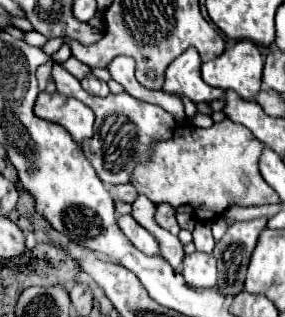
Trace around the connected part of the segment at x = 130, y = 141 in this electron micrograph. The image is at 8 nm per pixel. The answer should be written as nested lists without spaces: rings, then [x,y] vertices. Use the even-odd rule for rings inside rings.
[[[53,64],[53,78],[55,78],[57,90],[61,94],[81,100],[83,104],[87,104],[95,112],[95,134],[89,140],[85,140],[81,146],[83,146],[83,152],[87,154],[89,162],[93,164],[97,176],[109,186],[129,184],[135,166],[139,162],[147,160],[147,154],[151,152],[151,148],[157,142],[169,140],[173,136],[173,128],[175,128],[173,116],[155,104],[139,102],[139,100],[131,98],[127,92],[109,94],[107,98],[89,96],[81,88],[79,80],[75,76],[71,76],[59,64]]]

